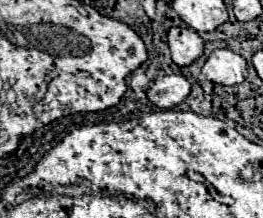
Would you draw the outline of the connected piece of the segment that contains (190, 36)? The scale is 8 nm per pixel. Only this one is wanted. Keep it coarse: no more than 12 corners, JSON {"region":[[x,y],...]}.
{"region":[[170,28],[168,46],[178,66],[190,66],[204,52],[192,28]]}

